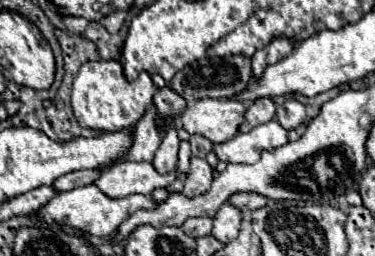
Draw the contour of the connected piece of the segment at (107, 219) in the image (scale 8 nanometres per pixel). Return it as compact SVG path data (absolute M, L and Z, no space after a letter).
M89 184L89 186L81 186L81 188L73 188L69 192L59 192L55 194L45 206L41 206L37 210L37 216L43 220L43 222L55 222L55 224L65 224L65 226L71 226L75 230L81 230L85 234L91 234L91 236L111 236L117 226L129 218L133 212L137 212L139 208L155 208L157 202L151 198L151 196L145 196L145 194L133 194L133 196L127 196L127 198L107 198L95 184Z

